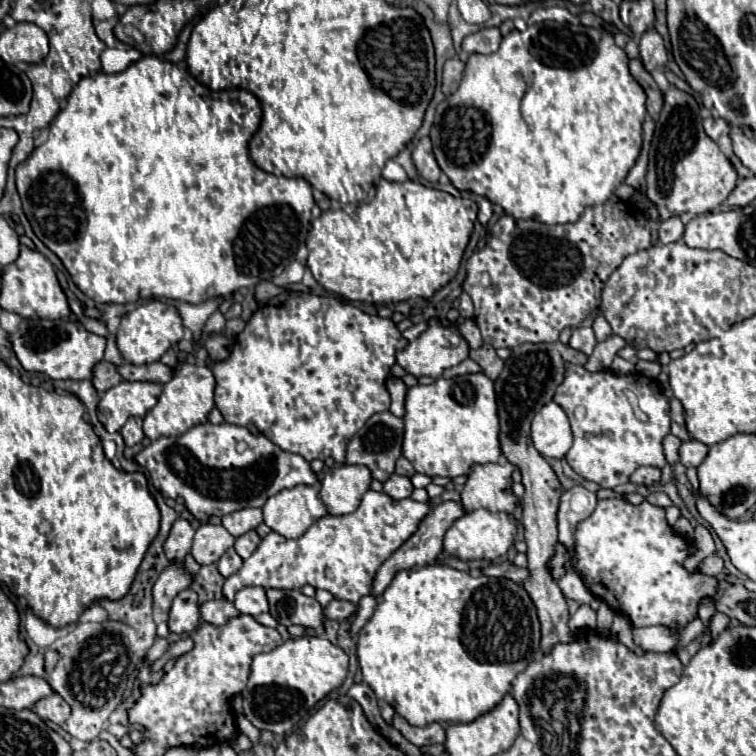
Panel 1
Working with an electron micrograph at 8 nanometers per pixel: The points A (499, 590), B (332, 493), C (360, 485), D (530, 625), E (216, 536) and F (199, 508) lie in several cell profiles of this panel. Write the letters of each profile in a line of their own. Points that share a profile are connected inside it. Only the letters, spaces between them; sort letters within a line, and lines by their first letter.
A D
B C
E
F

